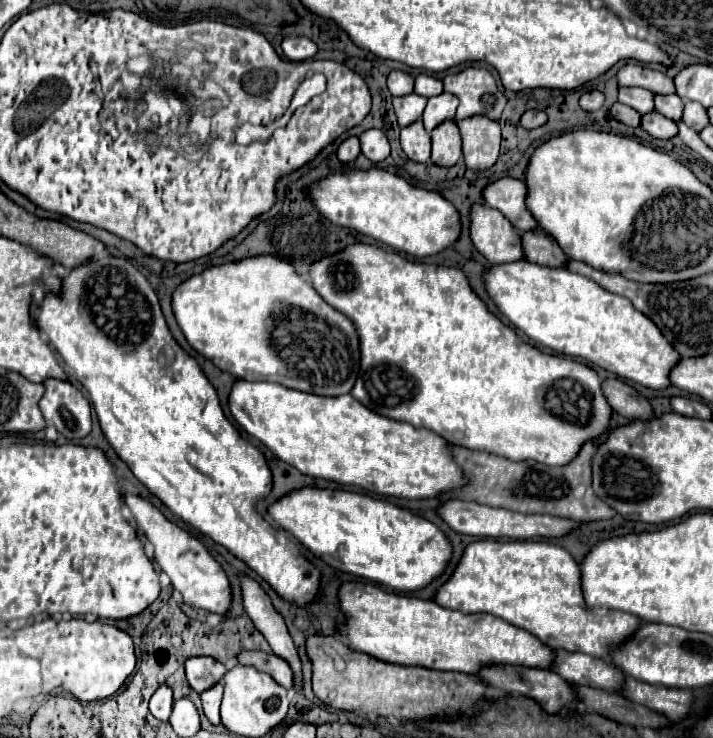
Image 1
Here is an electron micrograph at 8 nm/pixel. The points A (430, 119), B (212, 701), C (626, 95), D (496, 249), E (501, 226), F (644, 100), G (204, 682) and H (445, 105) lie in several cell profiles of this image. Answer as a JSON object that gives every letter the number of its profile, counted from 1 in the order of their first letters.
{"A":1,"B":2,"C":3,"D":4,"E":4,"F":3,"G":5,"H":1}

